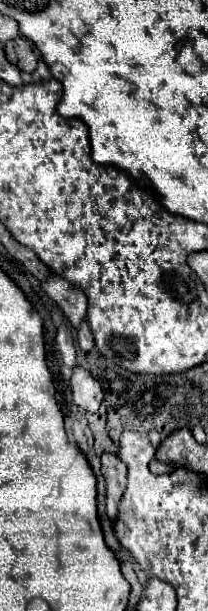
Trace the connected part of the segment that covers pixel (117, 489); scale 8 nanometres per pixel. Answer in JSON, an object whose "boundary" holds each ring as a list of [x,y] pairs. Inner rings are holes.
{"boundary":[[[102,453],[102,475],[106,479],[106,491],[108,491],[108,501],[106,501],[106,515],[110,521],[118,519],[118,505],[124,495],[126,487],[126,465],[118,459],[118,455],[112,453]]]}

